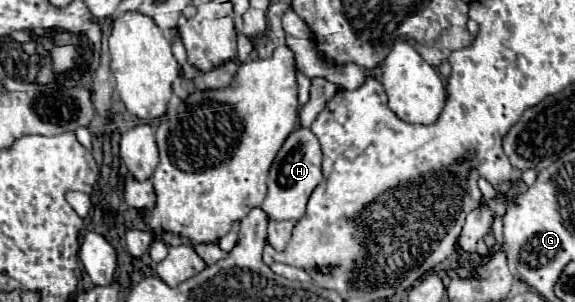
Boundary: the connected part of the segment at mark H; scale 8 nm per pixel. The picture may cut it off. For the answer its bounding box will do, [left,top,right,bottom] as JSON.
[260,127,322,221]

